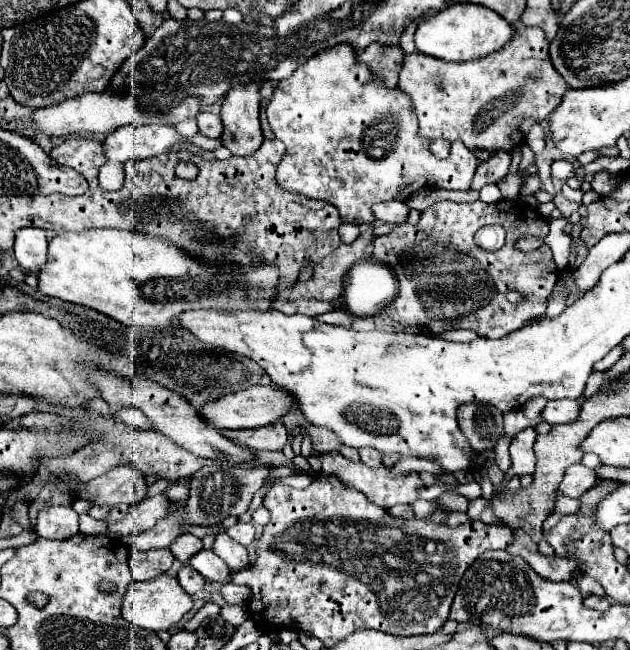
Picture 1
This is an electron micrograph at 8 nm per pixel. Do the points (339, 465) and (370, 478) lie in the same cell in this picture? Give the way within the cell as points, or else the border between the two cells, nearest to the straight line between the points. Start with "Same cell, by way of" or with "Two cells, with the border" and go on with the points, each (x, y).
Same cell, by way of (354, 474)

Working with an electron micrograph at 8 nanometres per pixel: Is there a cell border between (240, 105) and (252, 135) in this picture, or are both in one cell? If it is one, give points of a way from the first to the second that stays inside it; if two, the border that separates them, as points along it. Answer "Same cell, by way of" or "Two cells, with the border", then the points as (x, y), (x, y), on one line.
Same cell, by way of (243, 120)

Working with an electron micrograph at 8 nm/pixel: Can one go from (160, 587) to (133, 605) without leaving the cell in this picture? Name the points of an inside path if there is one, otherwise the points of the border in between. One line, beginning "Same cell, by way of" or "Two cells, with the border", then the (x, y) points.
Same cell, by way of (146, 593)

